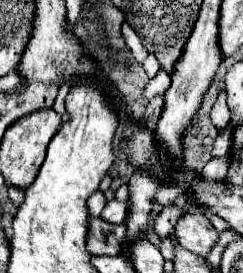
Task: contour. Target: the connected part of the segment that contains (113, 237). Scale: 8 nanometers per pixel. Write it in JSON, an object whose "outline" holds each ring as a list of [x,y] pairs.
{"outline":[[[101,218],[89,220],[89,238],[87,248],[93,256],[117,256],[121,254],[125,226],[123,224],[109,224]]]}

